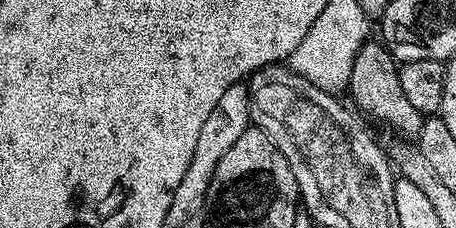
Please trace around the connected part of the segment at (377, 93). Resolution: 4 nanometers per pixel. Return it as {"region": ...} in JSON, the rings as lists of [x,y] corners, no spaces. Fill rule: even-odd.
{"region":[[[380,41],[364,42],[357,56],[354,57],[353,71],[350,73],[348,86],[354,102],[371,118],[379,122],[387,122],[388,126],[403,133],[403,136],[415,136],[424,122],[424,115],[417,112],[413,104],[406,99],[401,89],[398,63]]]}

